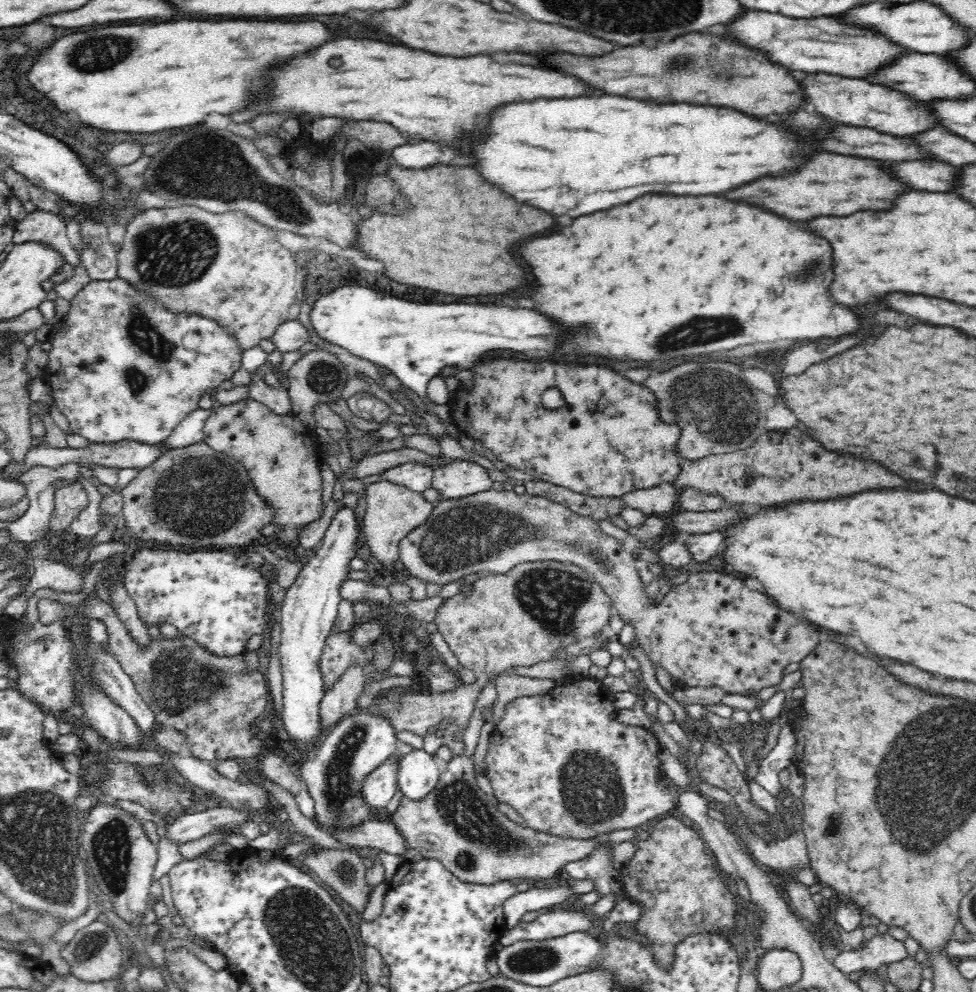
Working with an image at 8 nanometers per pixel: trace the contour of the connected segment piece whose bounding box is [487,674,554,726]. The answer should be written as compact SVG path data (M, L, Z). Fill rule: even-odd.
M500 675L493 680L497 690L497 697L491 707L491 714L487 721L498 725L505 712L505 706L520 695L546 694L554 684L553 680L534 678L526 675Z

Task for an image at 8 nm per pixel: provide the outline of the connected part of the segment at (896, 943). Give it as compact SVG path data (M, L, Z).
M888 930L866 941L866 944L853 950L842 950L836 958L837 967L843 972L854 972L860 968L879 970L880 966L890 964L907 956L902 940L897 940Z

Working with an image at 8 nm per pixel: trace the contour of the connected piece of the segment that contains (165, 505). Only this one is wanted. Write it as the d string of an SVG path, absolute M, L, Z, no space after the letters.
M204 440L161 454L150 466L141 469L121 491L123 506L120 513L123 526L140 541L194 548L246 545L261 539L259 530L272 518L272 513L264 508L264 501L256 496L244 465L235 458L215 451Z

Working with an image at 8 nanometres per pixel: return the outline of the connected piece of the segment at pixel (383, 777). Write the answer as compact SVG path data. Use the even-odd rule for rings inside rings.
M395 742L394 752L367 778L363 791L370 806L386 807L392 796L396 794L396 778L400 766L400 754L396 754L396 751L402 744Z

